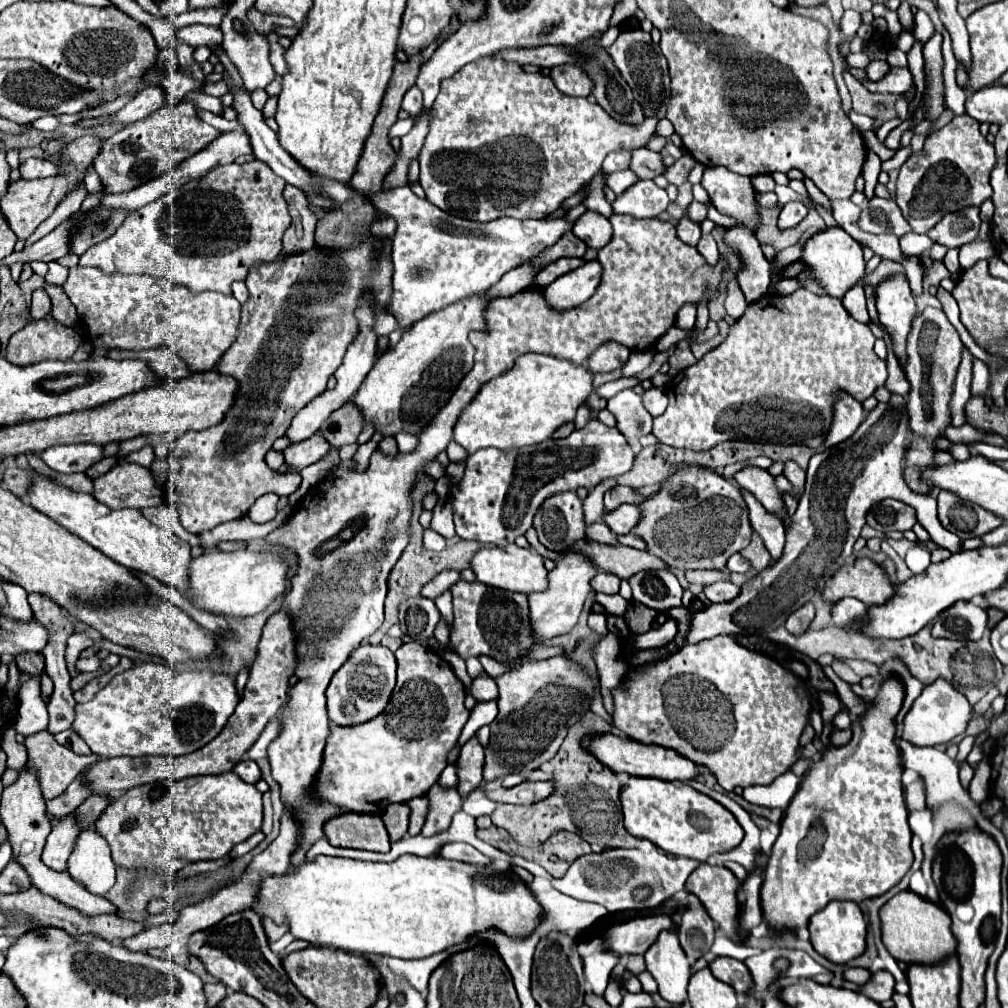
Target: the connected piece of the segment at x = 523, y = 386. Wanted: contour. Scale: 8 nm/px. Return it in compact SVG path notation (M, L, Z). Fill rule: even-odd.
M523 354L509 372L489 380L469 402L469 406L465 406L465 410L461 412L453 426L453 440L461 444L467 450L467 454L489 446L507 452L511 448L541 444L547 438L551 438L551 434L561 424L575 420L577 406L581 406L591 392L593 392L593 374L585 366L577 366L573 362L557 360L545 354Z

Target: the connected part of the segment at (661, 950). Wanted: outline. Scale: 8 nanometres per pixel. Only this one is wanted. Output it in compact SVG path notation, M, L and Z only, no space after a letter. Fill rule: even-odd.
M679 914L673 916L673 922L675 922L675 928L671 930L663 930L659 936L657 936L657 942L645 952L645 964L647 964L647 972L653 974L653 978L657 980L659 984L659 994L671 1002L671 1004L687 1004L687 982L689 982L689 960L679 944L679 938L677 938L677 918Z

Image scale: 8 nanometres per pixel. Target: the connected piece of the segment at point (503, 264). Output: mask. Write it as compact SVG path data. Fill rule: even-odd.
M399 186L393 190L381 190L371 196L371 204L375 204L377 212L389 216L397 222L397 232L393 236L393 298L391 298L391 312L401 326L415 324L417 320L425 318L427 314L457 304L467 296L481 296L493 284L501 280L509 267L518 267L530 258L538 255L544 249L555 244L559 236L571 230L563 218L555 220L515 220L515 218L499 218L487 224L471 222L465 218L451 216L431 204L429 200L417 198L409 186Z

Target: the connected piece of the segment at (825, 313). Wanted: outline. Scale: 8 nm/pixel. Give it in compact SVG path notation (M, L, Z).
M799 288L795 290L793 294L789 296L775 296L775 294L767 294L763 296L763 300L757 300L753 304L747 306L745 314L735 320L735 324L731 324L729 328L729 334L727 338L717 346L713 348L711 352L707 352L697 364L681 370L671 382L669 386L665 386L665 394L669 398L669 392L675 394L675 398L669 398L669 406L665 410L665 414L657 416L653 420L653 434L657 436L657 440L661 444L667 444L667 446L673 446L673 448L689 448L689 450L709 450L711 446L719 444L719 442L725 442L725 440L751 440L751 442L785 442L785 444L791 444L791 442L799 442L799 444L807 444L811 448L817 448L823 444L825 440L825 434L829 432L829 426L831 426L831 420L833 420L833 410L831 410L831 404L833 404L833 398L835 398L835 390L837 388L843 388L847 390L851 396L855 396L859 402L863 402L865 398L869 398L879 386L885 384L887 380L887 366L885 366L885 360L879 360L877 354L873 352L873 344L875 344L875 336L871 334L871 330L867 328L867 324L861 324L857 322L845 308L839 300L835 298L829 298L829 296L817 296L805 288Z

